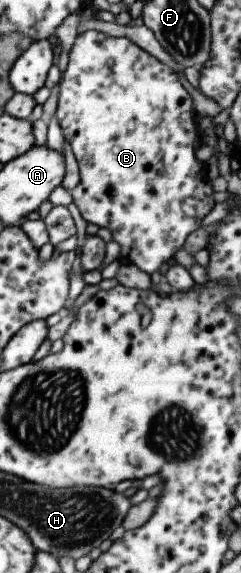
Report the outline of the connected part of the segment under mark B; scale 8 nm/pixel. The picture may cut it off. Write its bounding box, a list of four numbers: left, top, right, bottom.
[55,31,215,276]

